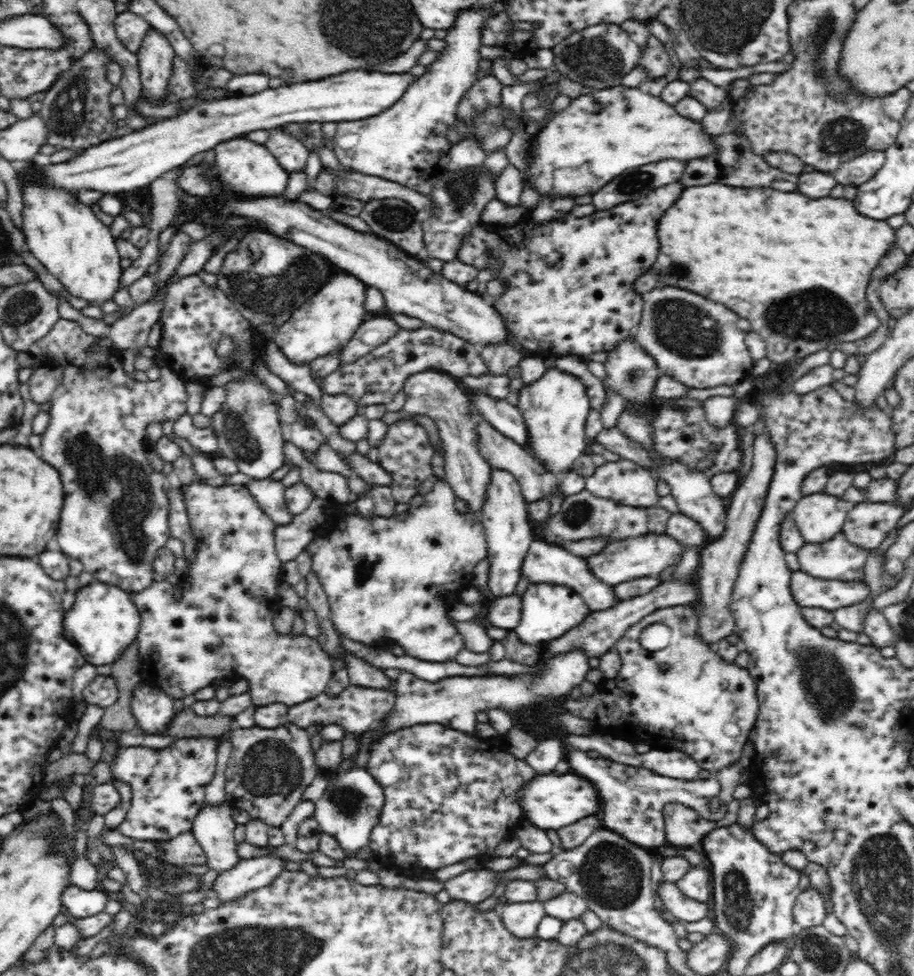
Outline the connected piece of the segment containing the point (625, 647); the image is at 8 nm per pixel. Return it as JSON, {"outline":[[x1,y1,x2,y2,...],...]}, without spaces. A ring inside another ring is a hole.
{"outline":[[678,605,654,610,652,614,640,618,640,622,634,624,614,648,622,659,616,678,606,678,596,685,597,691,591,697,582,695,577,701,569,696,562,698,557,703,560,709,590,721,602,735,638,736,640,732,654,732,672,736,664,738,662,744,670,744,668,748,689,754,700,769,709,771,714,778,723,768,738,763,742,748,758,718,757,684,747,668,740,668,735,662,726,662,718,652,702,643,698,637,698,621,694,609,688,605],[657,623,671,629,670,645,662,650,646,650,641,646,640,634,644,628]]}

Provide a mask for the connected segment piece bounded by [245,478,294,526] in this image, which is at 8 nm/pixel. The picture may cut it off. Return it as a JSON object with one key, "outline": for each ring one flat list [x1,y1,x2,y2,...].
{"outline":[[250,479,246,489,256,499,258,507,278,526,294,522,294,515,288,512,285,500,287,487,281,481,274,479]]}

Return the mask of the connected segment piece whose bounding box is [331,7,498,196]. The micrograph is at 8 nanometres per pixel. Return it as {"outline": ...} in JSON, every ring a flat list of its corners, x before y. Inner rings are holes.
{"outline":[[488,7,461,12,455,26,446,30,447,48,426,66,428,72,417,78,396,104,370,118,336,122,331,148,338,162,347,170,377,176,412,190,423,190,424,196,431,196,432,180,441,175,450,162,451,143,446,132,456,124,457,106,462,96,478,81,476,75,483,62,480,28,494,16,498,16,498,12]]}

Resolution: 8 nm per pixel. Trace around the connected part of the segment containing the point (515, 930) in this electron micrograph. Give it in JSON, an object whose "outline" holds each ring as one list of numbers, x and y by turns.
{"outline":[[541,901,502,904,500,913,504,926,518,938,537,936,538,924,545,916]]}

